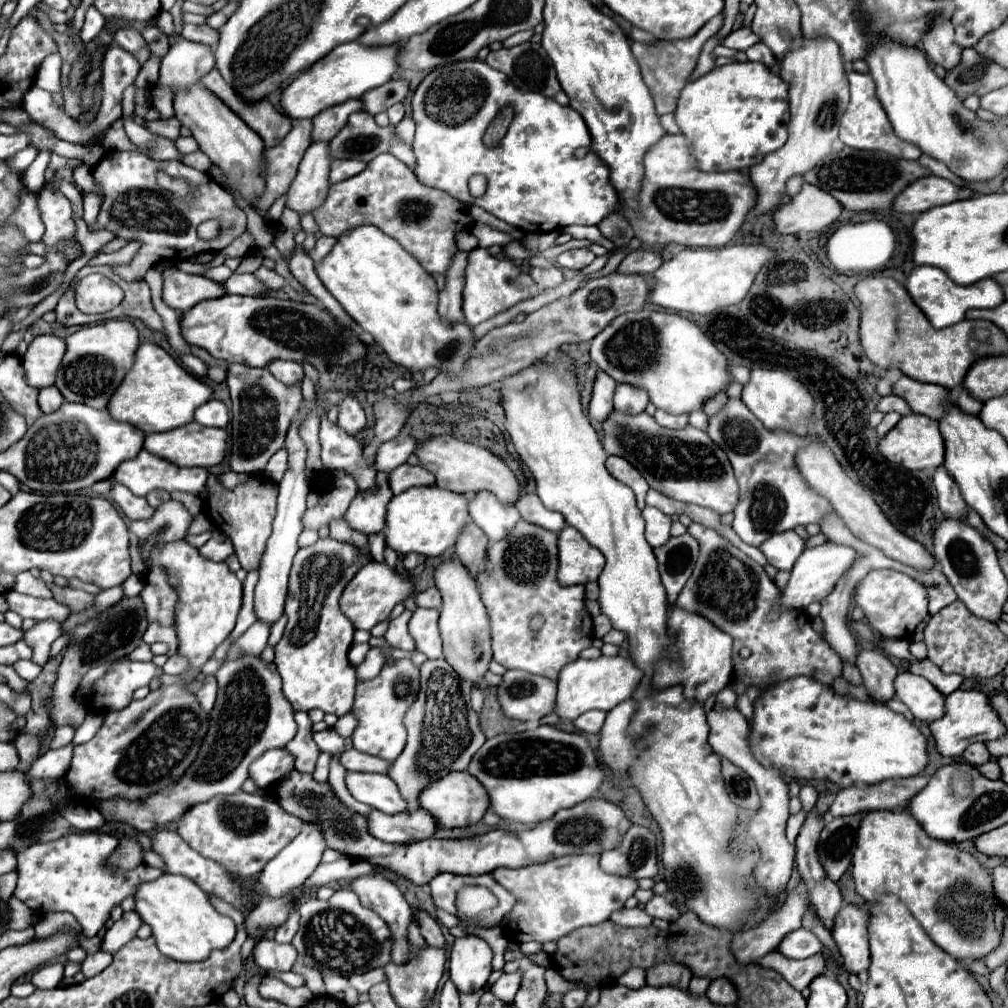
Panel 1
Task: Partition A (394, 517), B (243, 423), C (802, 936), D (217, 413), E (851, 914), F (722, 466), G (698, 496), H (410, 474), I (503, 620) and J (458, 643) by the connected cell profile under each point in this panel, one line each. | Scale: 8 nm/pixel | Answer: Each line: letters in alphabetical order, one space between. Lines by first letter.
A
B
C
D
E
F G
H
I
J

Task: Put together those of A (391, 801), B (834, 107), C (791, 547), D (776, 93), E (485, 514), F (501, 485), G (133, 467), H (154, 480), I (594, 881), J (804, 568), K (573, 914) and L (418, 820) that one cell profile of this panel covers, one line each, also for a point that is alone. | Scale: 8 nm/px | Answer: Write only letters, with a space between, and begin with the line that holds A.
A
B
C
D
E
F
G H
I K
J
L

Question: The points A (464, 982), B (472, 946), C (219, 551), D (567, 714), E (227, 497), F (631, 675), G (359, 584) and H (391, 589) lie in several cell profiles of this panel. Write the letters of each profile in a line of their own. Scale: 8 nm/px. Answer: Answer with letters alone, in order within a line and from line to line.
A B
C
D F
E
G H

